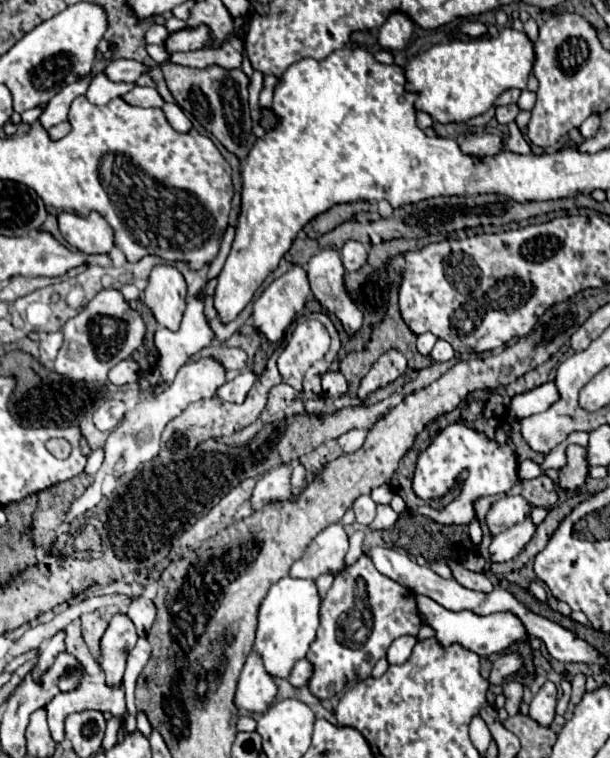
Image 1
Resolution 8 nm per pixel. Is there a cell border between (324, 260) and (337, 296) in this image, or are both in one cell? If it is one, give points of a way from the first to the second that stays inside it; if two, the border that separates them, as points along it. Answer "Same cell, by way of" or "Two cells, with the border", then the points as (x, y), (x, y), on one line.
Same cell, by way of (337, 270)

